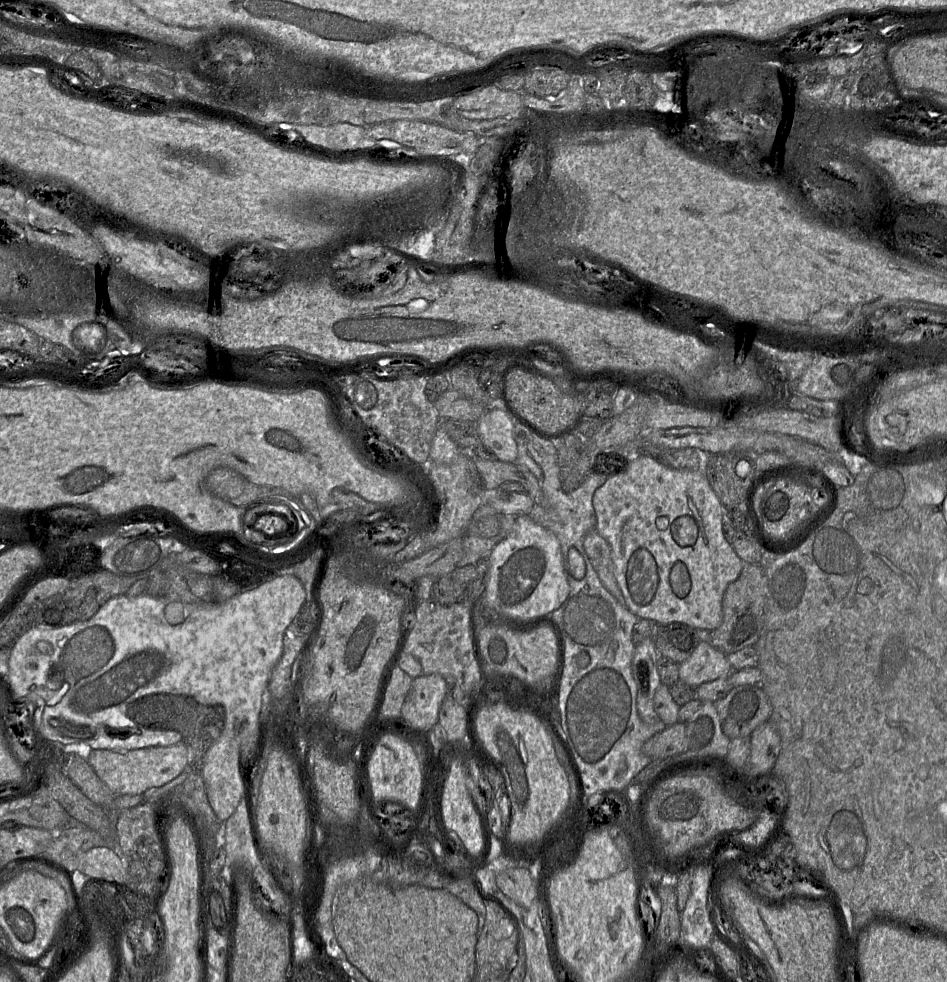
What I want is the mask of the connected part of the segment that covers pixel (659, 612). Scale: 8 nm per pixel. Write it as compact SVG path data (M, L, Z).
M635 454L622 471L609 475L605 483L596 489L592 503L596 516L595 529L610 546L614 575L623 594L625 607L639 619L648 619L660 624L684 623L693 628L709 631L717 629L722 624L723 595L728 585L740 576L744 568L744 562L724 537L723 516L725 506L719 500L703 472L675 469L658 461L651 455Z

